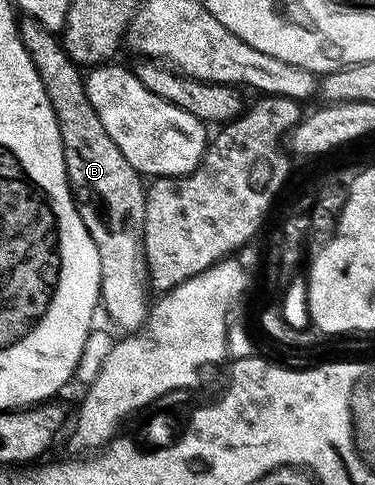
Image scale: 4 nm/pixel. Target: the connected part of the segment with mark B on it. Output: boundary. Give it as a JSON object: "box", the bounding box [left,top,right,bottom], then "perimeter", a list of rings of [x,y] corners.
{"box":[18,18,152,334],"perimeter":[[[29,18],[19,23],[18,33],[24,50],[28,50],[40,74],[40,82],[44,82],[48,102],[52,102],[52,110],[60,126],[70,191],[73,192],[75,201],[83,205],[99,204],[106,211],[105,224],[92,209],[81,209],[84,226],[88,234],[92,234],[92,242],[96,242],[96,250],[100,254],[101,307],[104,312],[106,308],[107,318],[116,327],[123,328],[123,333],[133,334],[145,325],[152,304],[151,298],[146,297],[148,277],[146,255],[142,253],[147,185],[132,162],[128,162],[128,158],[120,154],[120,146],[116,146],[116,142],[108,138],[104,122],[100,122],[96,110],[92,110],[92,102],[88,102],[83,69],[74,64],[72,58],[68,58],[68,54],[62,49],[61,39],[40,26],[40,22]]]}

